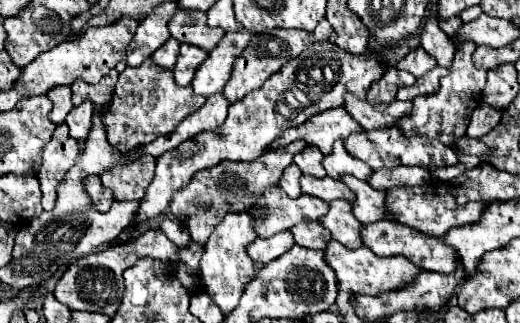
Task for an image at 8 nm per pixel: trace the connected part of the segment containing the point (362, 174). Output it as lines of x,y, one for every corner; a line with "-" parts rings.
336,142
336,146
332,148
332,154
324,156
324,170
330,178
336,178
336,180
340,178
340,174
352,174
360,180
368,180
372,174
372,170
364,166
364,162
348,156
342,142

